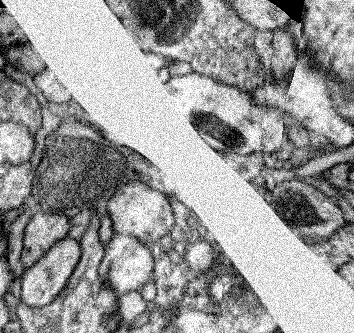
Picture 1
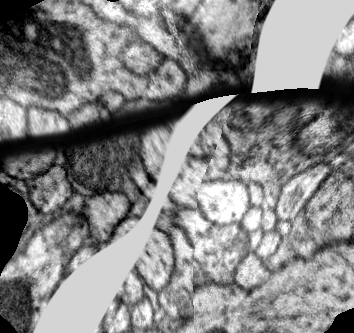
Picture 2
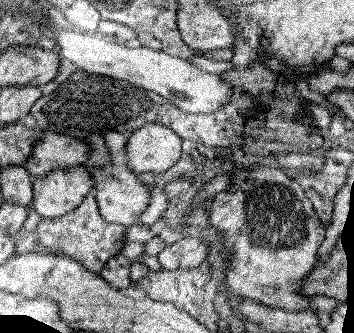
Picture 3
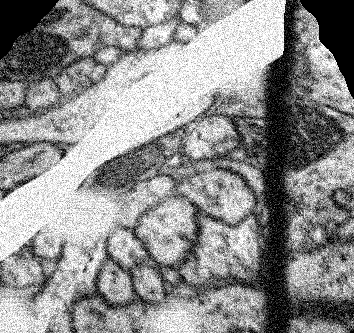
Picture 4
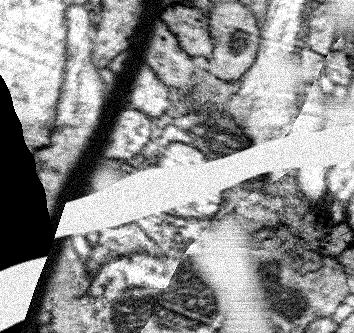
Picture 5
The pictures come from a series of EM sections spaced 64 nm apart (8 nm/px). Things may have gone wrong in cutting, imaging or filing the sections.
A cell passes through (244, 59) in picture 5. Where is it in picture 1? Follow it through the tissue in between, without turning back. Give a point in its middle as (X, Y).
(8, 143)

